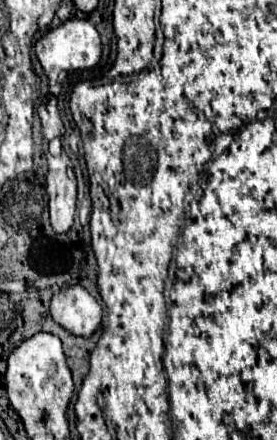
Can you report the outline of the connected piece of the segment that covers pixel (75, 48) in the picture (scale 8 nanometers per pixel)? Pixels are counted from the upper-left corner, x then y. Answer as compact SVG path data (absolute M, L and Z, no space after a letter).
M72 17L72 19L64 21L62 25L58 25L56 29L50 29L46 35L42 35L34 45L34 53L36 53L44 73L48 75L52 89L58 89L58 75L62 71L72 73L72 71L78 71L78 69L94 67L100 61L102 45L100 45L100 35L90 21Z

